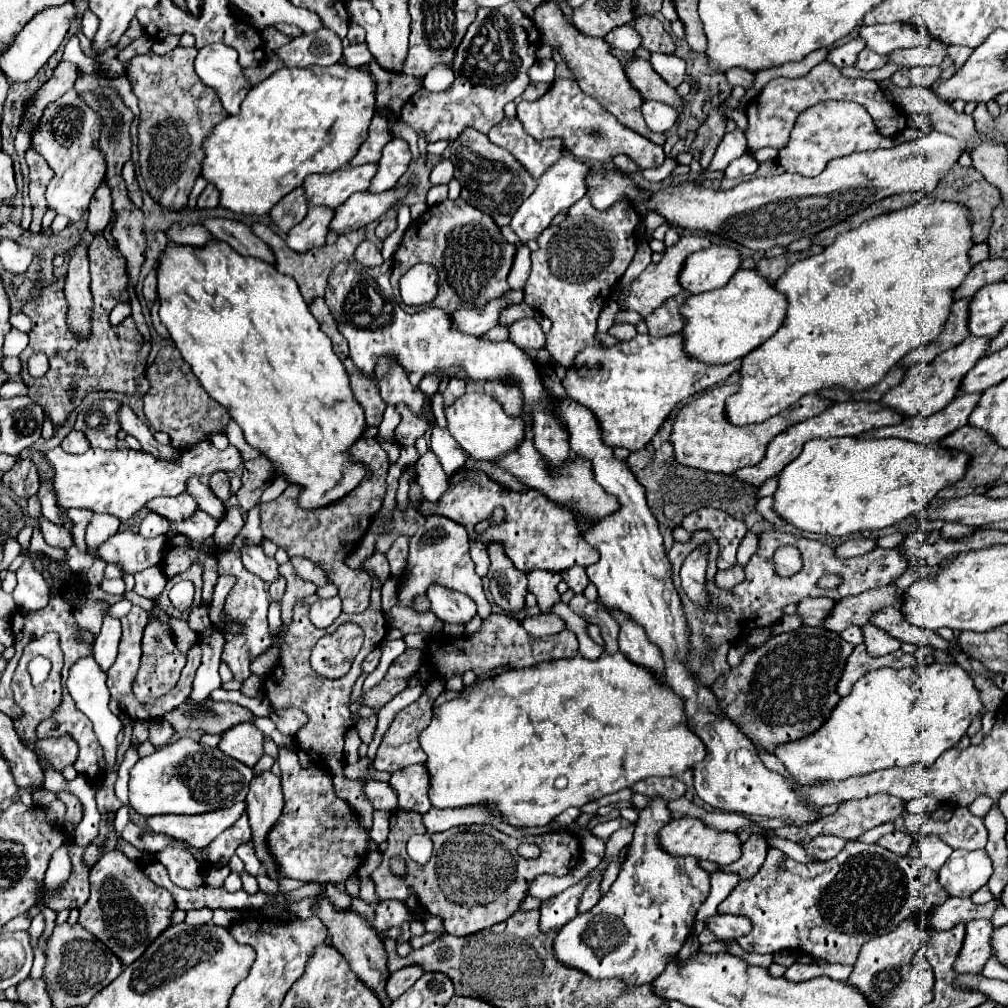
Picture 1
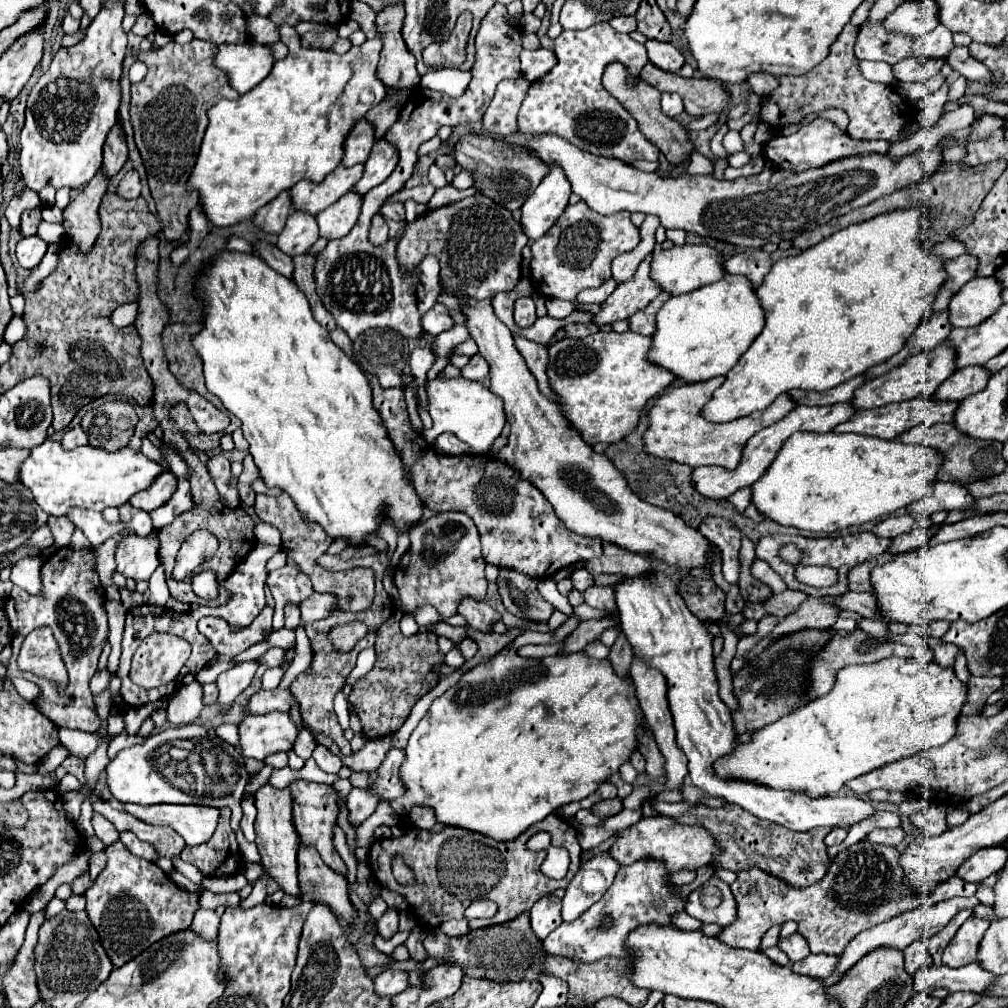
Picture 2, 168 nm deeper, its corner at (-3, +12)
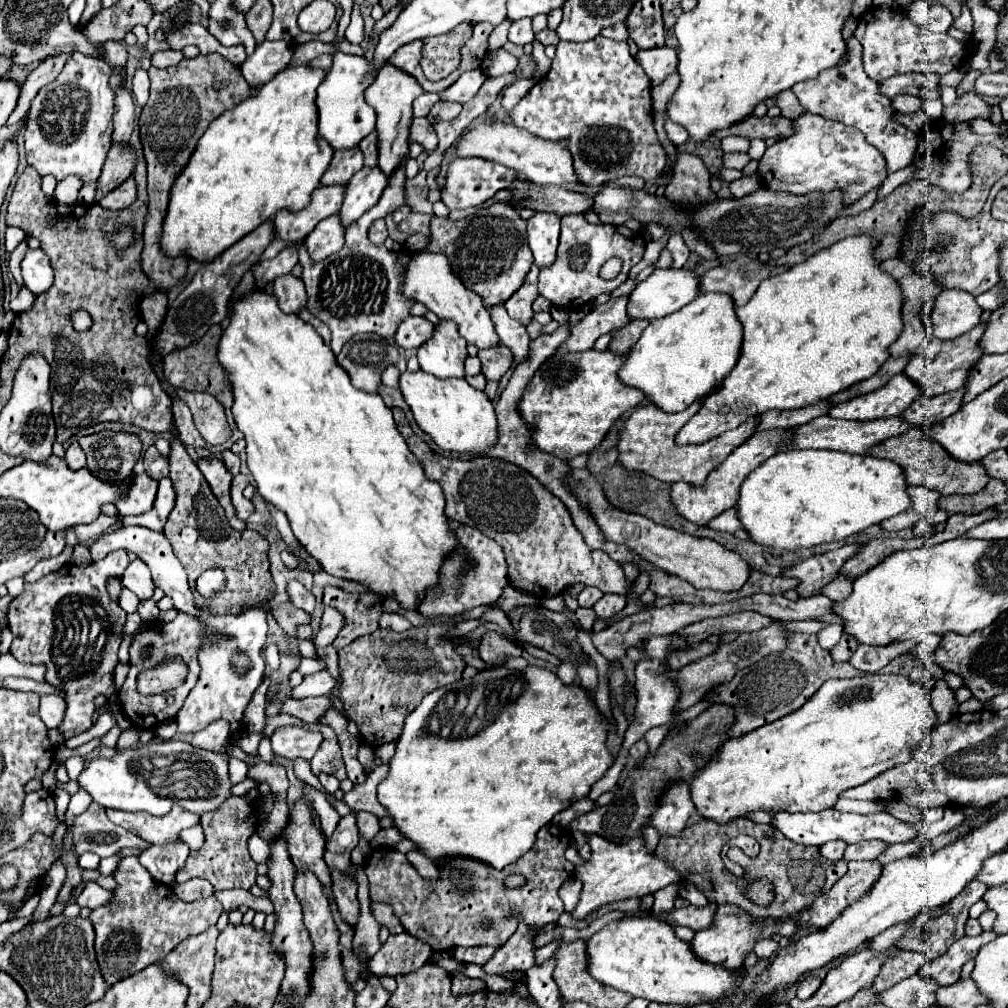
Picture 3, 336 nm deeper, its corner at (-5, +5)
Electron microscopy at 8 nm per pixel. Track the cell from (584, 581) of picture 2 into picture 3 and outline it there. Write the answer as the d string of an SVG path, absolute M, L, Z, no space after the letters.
M583 588L583 590L579 592L579 596L577 596L577 602L579 602L579 606L593 608L593 604L595 604L601 596L603 596L603 592L597 590L597 588Z

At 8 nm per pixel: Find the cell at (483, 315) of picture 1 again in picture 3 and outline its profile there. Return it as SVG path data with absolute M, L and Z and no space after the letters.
M409 316L397 326L395 342L399 348L405 348L405 350L419 348L421 344L425 344L425 340L429 340L429 336L433 334L433 328L435 326L423 316Z

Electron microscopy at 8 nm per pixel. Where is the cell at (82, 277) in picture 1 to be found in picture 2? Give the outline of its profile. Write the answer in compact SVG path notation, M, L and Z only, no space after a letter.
M97 173L63 211L63 227L67 231L67 237L81 253L91 251L91 247L95 245L97 235L101 231L97 209L107 191L107 185L109 185L101 177L103 175Z

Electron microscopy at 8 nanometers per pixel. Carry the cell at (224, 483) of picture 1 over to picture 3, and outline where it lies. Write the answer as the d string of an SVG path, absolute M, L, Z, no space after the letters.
M209 456L209 458L199 458L197 460L197 466L201 470L201 474L205 476L207 484L211 486L213 494L217 496L219 504L223 506L225 514L227 514L227 520L231 524L231 528L235 530L245 530L245 522L243 520L237 520L235 512L233 512L233 504L229 500L229 484L231 484L231 474L229 470L225 468L223 460L217 458L217 456Z

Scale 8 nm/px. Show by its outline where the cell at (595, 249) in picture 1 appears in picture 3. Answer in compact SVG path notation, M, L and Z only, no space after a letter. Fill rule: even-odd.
M565 216L561 218L561 238L557 260L553 268L543 268L539 274L539 294L547 298L551 304L561 308L581 308L595 300L599 294L615 290L619 284L627 280L631 266L635 266L645 252L645 236L641 232L631 232L625 226L593 226L585 220L585 216ZM617 256L623 260L623 270L613 280L601 280L599 268L605 260Z

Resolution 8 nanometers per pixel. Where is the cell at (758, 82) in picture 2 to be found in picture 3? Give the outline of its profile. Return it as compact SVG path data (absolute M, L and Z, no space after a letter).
M791 90L781 92L781 96L777 96L775 100L777 100L777 106L781 108L781 112L783 112L783 116L785 116L785 118L797 120L799 116L803 116L803 114L807 112L807 110L799 104L799 100L795 98L795 94L793 94Z

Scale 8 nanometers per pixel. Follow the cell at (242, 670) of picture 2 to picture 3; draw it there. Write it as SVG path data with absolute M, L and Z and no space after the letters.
M213 722L205 730L197 732L191 742L193 748L205 748L205 750L225 750L229 744L229 724L225 722Z

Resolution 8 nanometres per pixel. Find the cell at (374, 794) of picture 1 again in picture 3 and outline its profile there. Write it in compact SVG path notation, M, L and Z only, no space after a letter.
M347 814L339 820L333 836L327 838L327 850L335 854L351 852L357 846L357 842L359 842L359 830L357 830L355 816Z

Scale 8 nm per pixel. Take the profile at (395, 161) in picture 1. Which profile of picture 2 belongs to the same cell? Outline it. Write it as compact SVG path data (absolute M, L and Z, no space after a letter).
M387 139L377 141L371 149L367 163L365 163L365 173L359 179L359 183L355 185L355 191L365 195L369 189L383 183L395 171L397 163L399 163L397 147L393 143L389 143Z

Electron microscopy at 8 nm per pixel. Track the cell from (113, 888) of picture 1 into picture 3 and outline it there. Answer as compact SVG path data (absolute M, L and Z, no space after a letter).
M135 856L123 858L113 876L119 882L115 902L111 906L93 910L89 916L95 928L97 962L109 986L159 962L173 948L177 948L179 942L205 932L221 916L221 904L213 896L199 898L195 902L175 898L171 888L151 880L149 872L145 872Z

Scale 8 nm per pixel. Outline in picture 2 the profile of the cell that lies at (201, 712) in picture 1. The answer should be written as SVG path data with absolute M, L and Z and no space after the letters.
M257 691L249 703L247 703L247 713L253 715L267 715L271 711L287 711L291 705L295 705L295 697L289 691Z

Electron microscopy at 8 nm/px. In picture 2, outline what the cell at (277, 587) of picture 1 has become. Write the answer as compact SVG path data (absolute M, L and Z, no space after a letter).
M287 603L285 605L285 627L287 629L295 629L299 623L301 623L299 607L295 603Z

